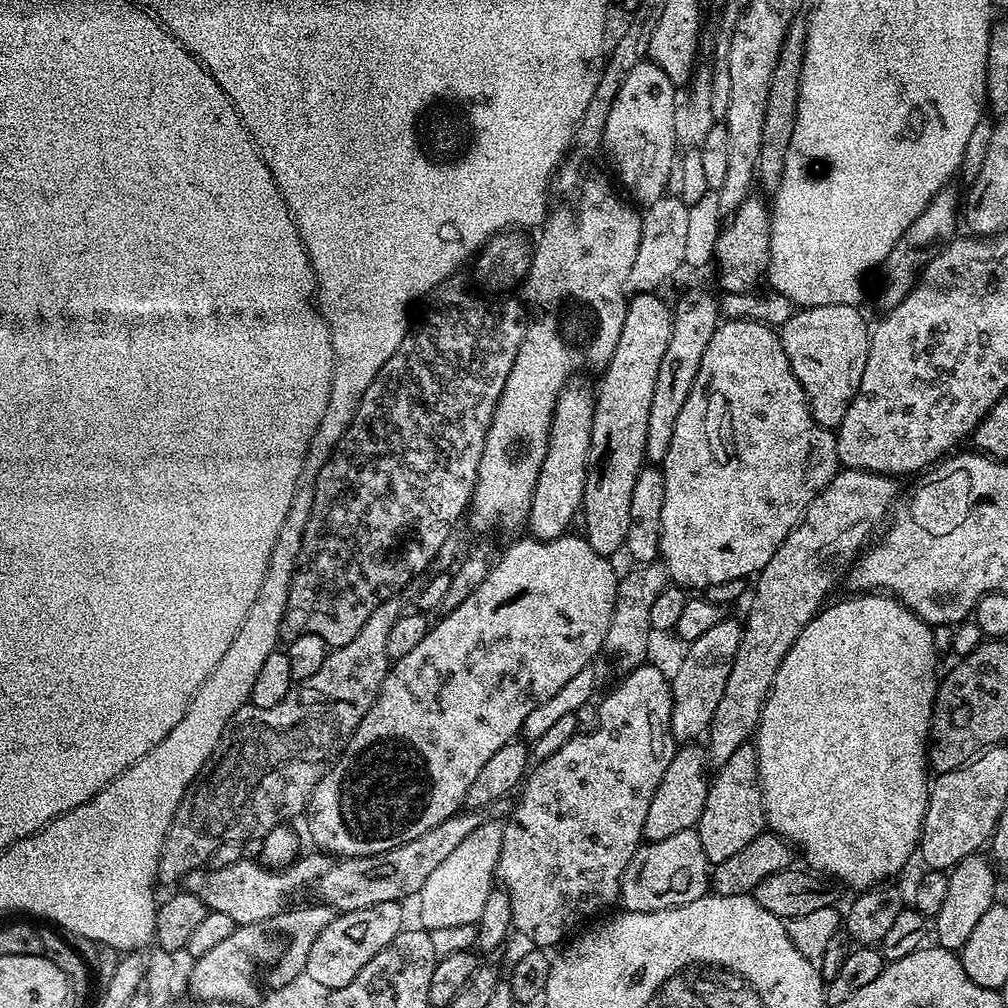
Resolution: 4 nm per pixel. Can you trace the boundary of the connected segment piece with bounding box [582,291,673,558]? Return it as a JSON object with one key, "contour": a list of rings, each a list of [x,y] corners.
{"contour":[[[655,291],[637,292],[629,299],[628,309],[626,310],[626,322],[622,322],[622,334],[618,334],[618,346],[614,346],[614,354],[610,358],[608,367],[603,369],[600,380],[600,389],[597,387],[594,392],[596,409],[594,410],[594,426],[590,434],[590,458],[588,459],[588,473],[586,474],[586,486],[584,487],[584,503],[582,505],[582,520],[584,516],[584,529],[582,535],[584,539],[590,542],[590,546],[594,546],[594,550],[598,554],[609,558],[615,557],[616,551],[621,551],[626,542],[626,530],[630,530],[630,498],[634,498],[634,482],[638,482],[638,474],[640,469],[645,467],[646,457],[646,426],[650,423],[650,402],[654,399],[654,382],[658,382],[658,366],[662,366],[662,354],[666,354],[666,346],[670,338],[670,330],[672,329],[672,313],[673,309],[670,304],[664,300],[659,300],[659,295]]]}

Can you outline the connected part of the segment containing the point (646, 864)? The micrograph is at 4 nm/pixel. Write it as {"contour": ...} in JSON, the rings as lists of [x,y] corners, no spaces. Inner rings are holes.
{"contour":[[[691,828],[682,830],[682,834],[673,834],[670,838],[650,840],[641,843],[636,853],[630,858],[626,870],[620,876],[620,895],[618,897],[625,912],[653,912],[654,910],[670,910],[682,906],[686,902],[694,902],[702,898],[710,888],[710,865],[706,858],[706,850],[702,850],[702,838]]]}

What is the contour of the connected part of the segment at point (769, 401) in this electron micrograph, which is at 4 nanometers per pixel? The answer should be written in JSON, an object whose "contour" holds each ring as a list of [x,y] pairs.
{"contour":[[[725,319],[717,324],[710,342],[706,345],[706,354],[702,354],[698,378],[694,378],[694,386],[690,386],[690,394],[678,413],[678,422],[674,422],[674,438],[670,438],[670,450],[666,450],[666,458],[662,461],[666,498],[662,502],[659,559],[668,572],[669,581],[685,590],[703,590],[718,582],[755,577],[764,569],[766,562],[774,558],[774,550],[782,546],[784,539],[800,523],[808,503],[836,477],[840,467],[835,431],[823,428],[812,416],[806,394],[790,366],[790,358],[786,358],[786,350],[782,350],[779,335],[769,325],[759,324],[757,320]]]}

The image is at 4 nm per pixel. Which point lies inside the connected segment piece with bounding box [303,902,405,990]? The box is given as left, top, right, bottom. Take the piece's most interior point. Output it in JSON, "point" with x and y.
{"point":[352,938]}

